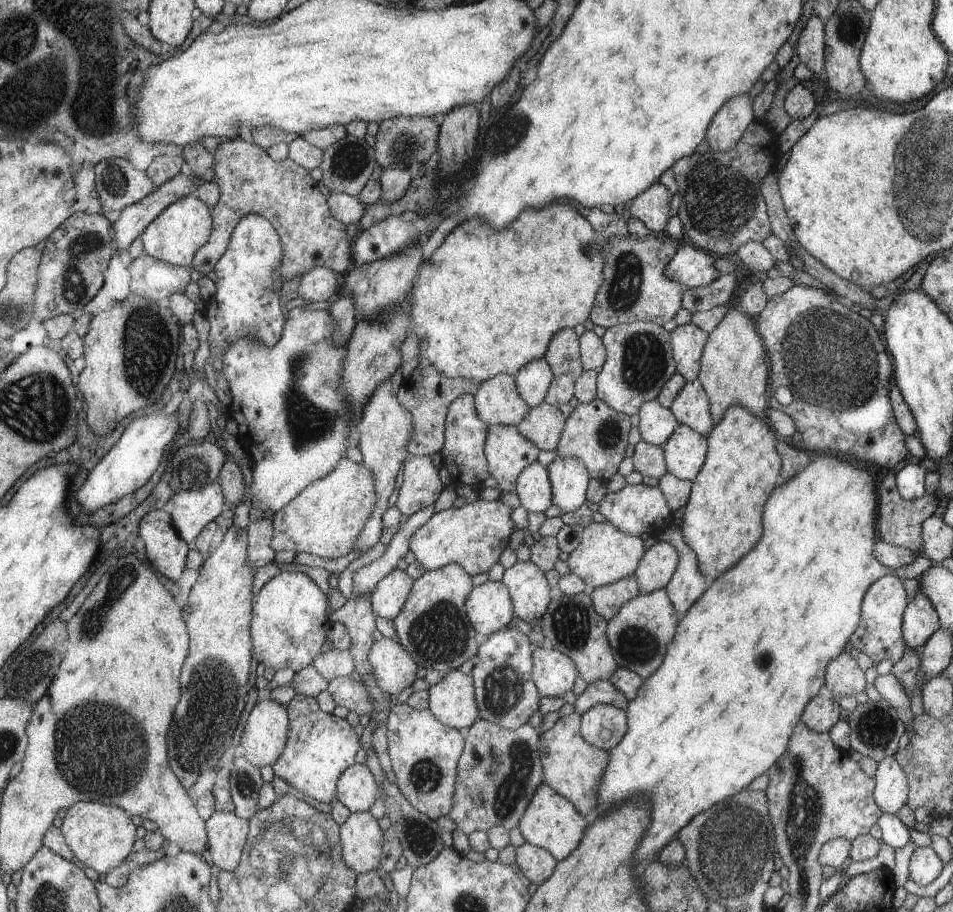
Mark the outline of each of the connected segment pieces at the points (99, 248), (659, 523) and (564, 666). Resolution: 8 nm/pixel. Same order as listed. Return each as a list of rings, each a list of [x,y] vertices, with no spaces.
[[[73,212],[50,237],[42,252],[39,284],[32,317],[44,323],[63,314],[78,314],[103,286],[104,272],[114,254],[112,228],[103,215]]]
[[[641,483],[638,486],[626,485],[616,493],[608,492],[598,504],[599,513],[612,526],[627,534],[641,537],[642,534],[655,536],[662,533],[673,522],[673,512],[663,492],[658,488],[651,488]]]
[[[537,647],[532,654],[535,686],[544,697],[563,698],[578,678],[575,662],[560,651]]]

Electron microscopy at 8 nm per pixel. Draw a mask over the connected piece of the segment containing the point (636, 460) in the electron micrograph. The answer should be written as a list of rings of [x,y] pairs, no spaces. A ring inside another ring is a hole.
[[[640,441],[634,446],[631,457],[635,470],[642,476],[660,479],[668,472],[667,462],[664,462],[665,454],[663,447]]]

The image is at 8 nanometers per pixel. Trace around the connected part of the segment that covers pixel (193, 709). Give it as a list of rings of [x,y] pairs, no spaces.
[[[230,526],[224,534],[222,543],[205,559],[200,576],[194,586],[188,604],[182,608],[182,619],[186,624],[190,645],[189,654],[182,666],[180,674],[181,694],[178,710],[174,712],[174,720],[168,730],[168,756],[170,769],[180,778],[182,786],[188,789],[204,770],[212,771],[216,760],[231,746],[233,736],[238,727],[242,710],[244,710],[244,696],[246,696],[246,682],[250,678],[252,668],[252,644],[250,638],[250,612],[253,612],[254,594],[252,594],[252,571],[248,560],[247,530]]]

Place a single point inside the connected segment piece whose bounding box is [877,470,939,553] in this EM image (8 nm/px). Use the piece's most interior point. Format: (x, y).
(900, 521)

